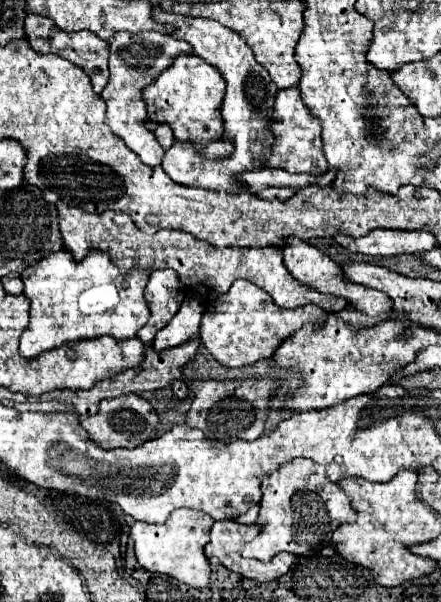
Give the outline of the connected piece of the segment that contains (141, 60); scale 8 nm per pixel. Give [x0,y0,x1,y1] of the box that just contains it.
[101,32,191,166]

